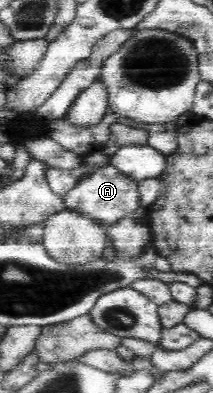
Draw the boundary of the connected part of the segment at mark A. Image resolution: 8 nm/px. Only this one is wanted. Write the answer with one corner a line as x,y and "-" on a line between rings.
108,163
99,170
92,170
89,174
82,176
73,188
63,195
63,202
66,208
88,219
96,220
96,223
107,228
107,225
132,216
132,213
141,207
138,185
134,178
125,176

